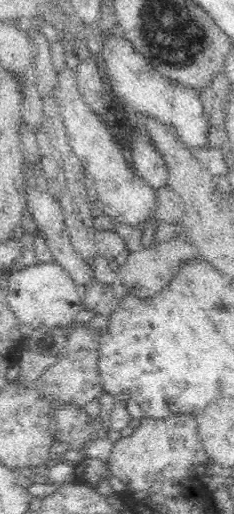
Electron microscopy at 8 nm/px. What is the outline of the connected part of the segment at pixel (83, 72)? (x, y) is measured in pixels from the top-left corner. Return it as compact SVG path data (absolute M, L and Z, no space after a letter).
M91 56L87 57L85 62L78 64L75 81L85 104L89 106L89 109L101 116L103 103L108 101L109 98L103 74L97 68L97 63L97 57Z

